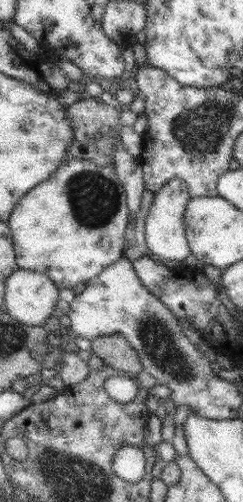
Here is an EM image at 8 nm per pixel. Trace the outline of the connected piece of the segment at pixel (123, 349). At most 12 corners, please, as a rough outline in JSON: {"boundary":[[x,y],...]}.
{"boundary":[[122,335],[100,336],[93,351],[111,367],[145,371],[141,355]]}

